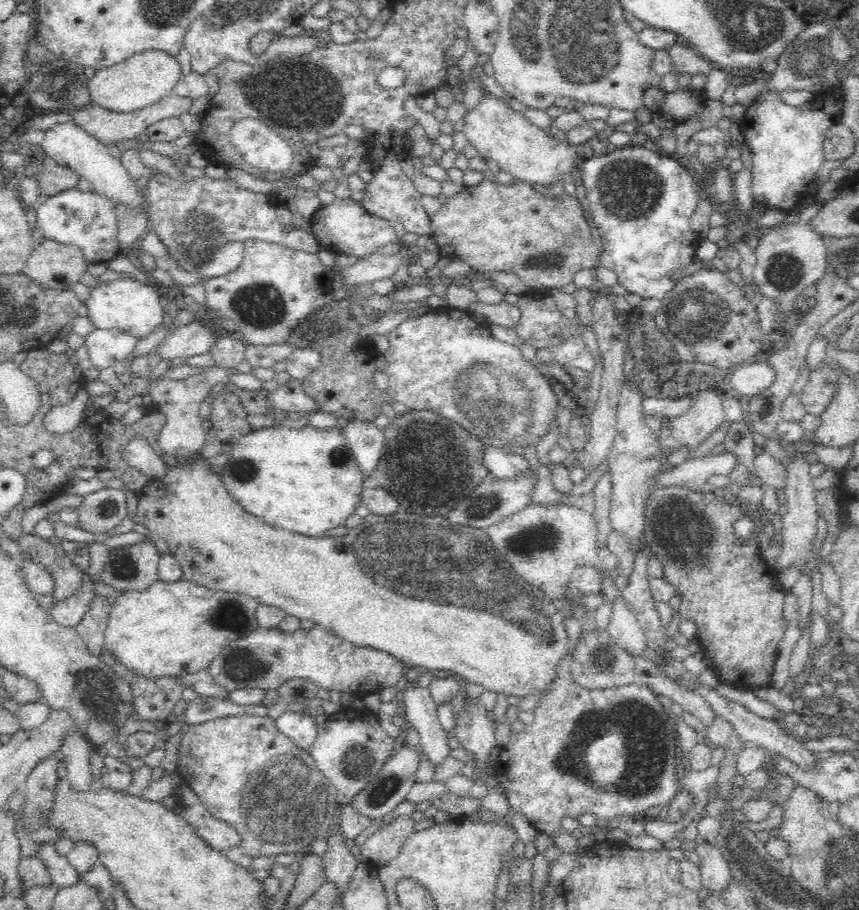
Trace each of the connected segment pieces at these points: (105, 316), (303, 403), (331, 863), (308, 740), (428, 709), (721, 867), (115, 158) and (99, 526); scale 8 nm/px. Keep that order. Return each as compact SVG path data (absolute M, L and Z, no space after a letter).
M114 280L108 284L100 284L92 288L92 296L86 300L88 318L98 330L118 330L122 334L128 334L134 340L150 340L154 332L158 332L164 326L164 306L160 300L160 294L138 280Z
M292 380L286 386L272 388L270 402L278 410L298 412L302 418L306 418L306 416L310 416L310 414L314 414L314 412L320 410L318 400L316 398L310 398L306 394L304 384L302 382L292 382Z
M338 826L338 830L328 836L326 852L322 856L324 868L326 868L326 878L334 880L340 894L346 892L346 888L350 884L350 876L358 868L358 860L354 860L348 846L350 846L350 840L344 836L342 826Z
M284 712L282 716L278 716L276 720L272 720L272 726L284 734L290 744L294 748L302 748L304 752L308 752L314 746L314 736L316 736L316 728L318 724L314 724L312 714L296 714L296 712Z
M406 688L402 696L404 720L410 722L420 734L420 746L424 750L426 760L432 768L450 758L450 740L448 730L440 724L438 718L438 704L434 702L430 688Z
M698 836L694 840L694 852L700 858L702 888L708 892L718 892L720 888L726 888L728 886L726 882L730 882L732 874L730 874L728 860L720 852L720 848L708 840L702 840L702 836Z
M72 122L56 124L54 128L50 128L50 130L44 132L44 140L42 140L40 146L42 146L46 158L50 158L52 162L58 162L58 164L62 164L62 166L72 168L72 170L80 176L80 180L88 180L88 182L92 182L92 186L94 186L96 192L102 192L102 194L110 196L114 202L122 202L122 200L126 200L126 202L132 202L132 204L140 204L140 206L144 208L144 204L142 204L142 194L140 194L140 184L130 180L130 176L128 176L128 172L126 172L126 168L124 168L120 156L118 156L112 148L102 146L100 142L96 142L96 140L94 140L92 136L88 136L86 130L82 130L80 126L76 126L76 124L72 124Z
M108 486L98 492L86 492L76 508L80 522L84 524L82 530L96 534L114 530L124 518L128 518L128 510L134 510L134 496L128 490Z

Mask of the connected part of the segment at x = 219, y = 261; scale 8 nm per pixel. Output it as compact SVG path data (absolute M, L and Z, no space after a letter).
M230 242L224 248L220 248L214 258L210 256L210 262L206 266L202 266L198 270L198 274L202 278L226 276L226 274L234 272L238 266L242 266L244 254L246 254L246 244L244 242Z

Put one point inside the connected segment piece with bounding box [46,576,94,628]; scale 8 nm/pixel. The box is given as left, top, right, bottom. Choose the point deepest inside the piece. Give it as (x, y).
(68, 612)

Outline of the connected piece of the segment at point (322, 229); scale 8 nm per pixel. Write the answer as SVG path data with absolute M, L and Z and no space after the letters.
M336 198L330 206L322 206L314 218L310 220L310 228L314 230L314 236L320 240L320 244L326 246L332 254L348 254L348 256L364 256L368 252L380 250L388 244L400 244L400 236L396 234L394 222L370 214L362 204L354 202L350 198Z

